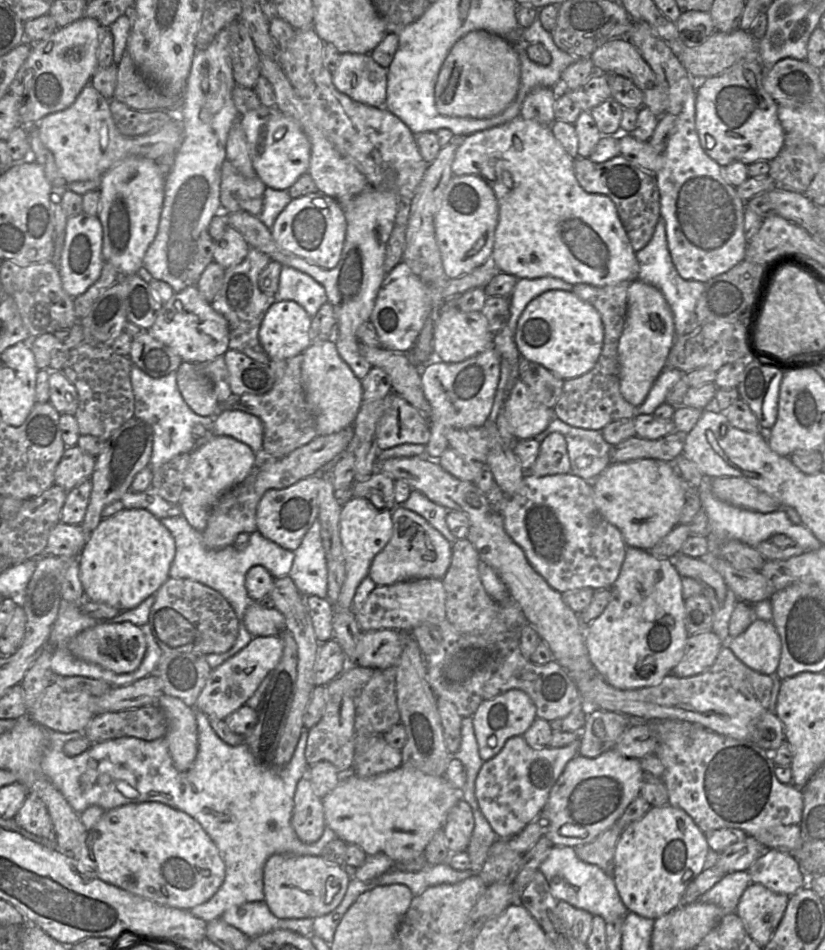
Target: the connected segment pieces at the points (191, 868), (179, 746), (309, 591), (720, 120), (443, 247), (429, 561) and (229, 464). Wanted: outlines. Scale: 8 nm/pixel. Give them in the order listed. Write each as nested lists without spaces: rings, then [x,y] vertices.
[[[156,801],[129,803],[104,811],[97,823],[91,829],[86,830],[83,833],[82,843],[69,855],[75,861],[75,868],[83,878],[99,878],[104,882],[115,885],[156,903],[181,909],[191,909],[194,906],[209,900],[216,893],[225,878],[225,863],[219,853],[219,850],[199,822],[197,822],[189,814],[179,809]]]
[[[161,694],[156,703],[167,721],[165,737],[175,768],[186,771],[191,767],[198,753],[198,730],[195,708],[181,699]]]
[[[318,518],[293,552],[294,560],[288,577],[301,595],[327,598],[328,570]]]
[[[758,48],[721,74],[704,80],[696,90],[695,124],[705,153],[722,168],[733,162],[750,165],[773,160],[784,147],[778,104],[762,85]]]
[[[475,175],[453,176],[435,217],[435,233],[445,276],[459,278],[491,261],[498,203],[491,187]]]
[[[396,506],[392,511],[393,532],[387,545],[373,559],[368,577],[377,586],[419,579],[442,579],[452,559],[452,544],[423,517]]]
[[[214,436],[208,443],[195,447],[183,477],[180,496],[182,516],[197,531],[203,532],[208,515],[217,500],[228,490],[240,484],[250,473],[255,452],[246,444],[229,436]]]

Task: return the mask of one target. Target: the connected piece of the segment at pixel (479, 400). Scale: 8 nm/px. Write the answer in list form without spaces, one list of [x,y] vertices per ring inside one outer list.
[[[494,346],[459,363],[431,360],[421,368],[421,381],[431,406],[428,418],[431,436],[426,445],[428,458],[438,461],[450,447],[446,433],[449,428],[483,427],[492,410],[499,384],[502,357]]]

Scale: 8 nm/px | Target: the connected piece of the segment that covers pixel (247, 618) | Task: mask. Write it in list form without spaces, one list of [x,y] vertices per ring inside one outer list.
[[[252,602],[244,614],[244,624],[253,637],[278,636],[285,629],[285,616],[277,609],[265,609]]]

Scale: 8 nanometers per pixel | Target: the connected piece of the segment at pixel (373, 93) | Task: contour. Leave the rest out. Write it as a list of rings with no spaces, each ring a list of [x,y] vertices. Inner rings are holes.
[[[342,54],[338,68],[332,73],[336,89],[352,100],[378,109],[386,109],[388,70],[377,64],[370,54]]]

